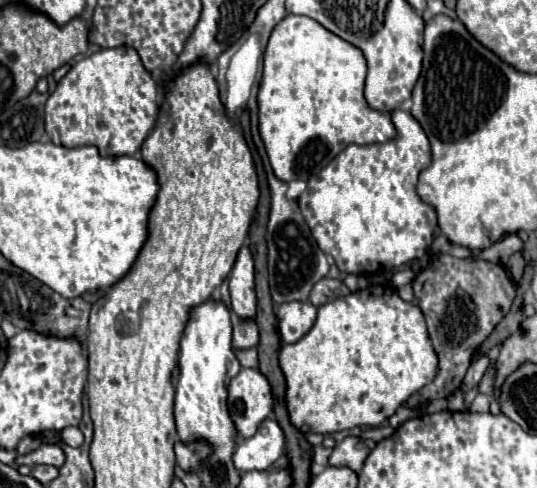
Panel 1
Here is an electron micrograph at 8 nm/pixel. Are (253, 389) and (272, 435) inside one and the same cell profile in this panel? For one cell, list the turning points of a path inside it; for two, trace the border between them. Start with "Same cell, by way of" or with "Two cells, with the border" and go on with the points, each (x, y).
Two cells, with the border (239, 439), (250, 438), (253, 434), (256, 434), (256, 431), (259, 429), (259, 426), (268, 417), (270, 417), (270, 415), (273, 414)

